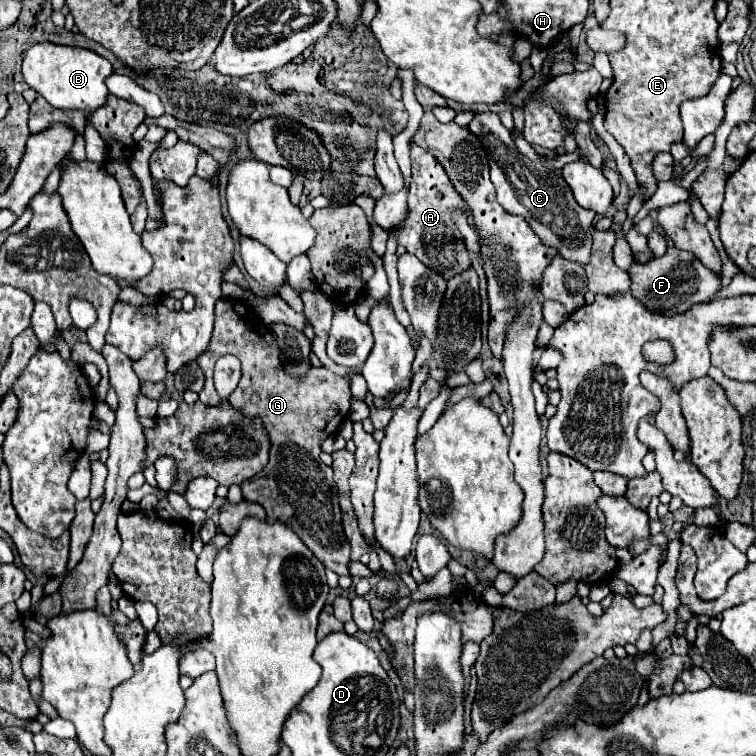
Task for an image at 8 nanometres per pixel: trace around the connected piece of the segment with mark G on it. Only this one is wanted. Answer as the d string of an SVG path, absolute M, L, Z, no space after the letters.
M221 299L217 303L215 331L205 355L199 357L199 367L205 373L205 387L199 393L199 401L205 405L219 405L223 401L213 385L213 367L219 357L227 353L235 355L241 361L241 381L227 401L245 417L259 417L271 441L269 463L261 475L241 483L243 497L263 505L269 521L279 519L287 523L325 565L325 569L351 577L351 547L341 523L333 469L319 459L321 441L335 435L349 413L349 381L333 375L325 367L311 367L305 383L291 379L281 369L275 339L263 339L259 329L261 321L243 301Z

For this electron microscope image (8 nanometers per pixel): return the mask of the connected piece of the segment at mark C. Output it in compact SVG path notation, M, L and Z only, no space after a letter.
M477 113L475 119L469 123L469 129L485 145L485 151L489 155L491 181L497 189L497 201L505 207L505 211L525 217L525 221L533 227L541 241L555 247L559 255L585 265L591 251L589 227L595 219L595 213L577 205L569 185L563 181L561 175L549 171L539 163L529 161L519 153L511 139L511 131L501 125L497 113Z

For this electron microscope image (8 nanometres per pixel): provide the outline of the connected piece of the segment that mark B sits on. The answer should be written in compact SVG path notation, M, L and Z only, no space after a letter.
M37 43L33 45L23 59L23 77L31 89L47 99L49 105L57 109L83 109L93 113L107 101L105 77L113 73L113 67L107 59L97 55L95 51L83 47L67 47L53 43Z

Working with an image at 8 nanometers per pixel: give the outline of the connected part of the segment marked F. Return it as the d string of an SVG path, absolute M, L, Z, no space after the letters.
M675 245L667 249L663 257L651 259L651 263L635 265L629 269L631 275L631 293L637 301L641 301L647 309L663 315L675 315L689 309L693 303L713 299L721 289L721 277L709 271L697 257L687 255L687 251L677 249Z

